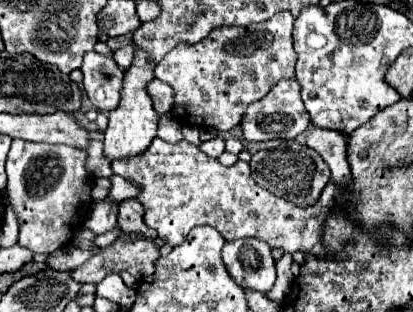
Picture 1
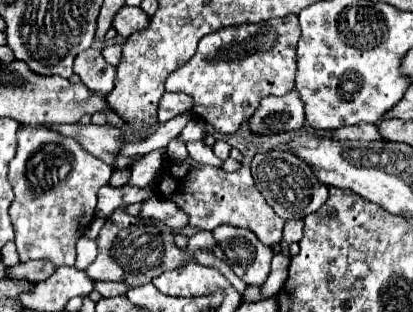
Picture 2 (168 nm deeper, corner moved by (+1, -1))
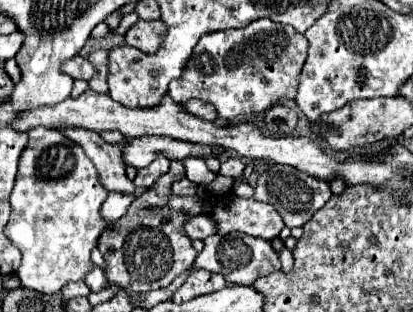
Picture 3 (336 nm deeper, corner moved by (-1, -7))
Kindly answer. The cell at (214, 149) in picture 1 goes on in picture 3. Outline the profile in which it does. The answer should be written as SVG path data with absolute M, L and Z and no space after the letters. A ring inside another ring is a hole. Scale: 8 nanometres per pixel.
M234 157L226 159L220 167L220 175L228 175L228 177L234 177L234 179L240 177L242 171L244 171L244 163L240 159L234 159Z

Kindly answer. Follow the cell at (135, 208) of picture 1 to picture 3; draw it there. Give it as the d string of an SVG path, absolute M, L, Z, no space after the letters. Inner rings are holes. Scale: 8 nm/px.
M190 215L184 223L184 233L190 239L206 239L208 235L216 233L216 223L212 223L208 215Z

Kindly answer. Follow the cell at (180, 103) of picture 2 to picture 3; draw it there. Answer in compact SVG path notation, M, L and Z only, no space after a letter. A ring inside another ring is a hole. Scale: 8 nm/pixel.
M190 99L186 103L182 103L182 109L194 117L200 117L200 119L206 119L206 121L214 121L218 115L216 115L216 109L210 105L210 103L204 103L204 101L198 101L198 99Z

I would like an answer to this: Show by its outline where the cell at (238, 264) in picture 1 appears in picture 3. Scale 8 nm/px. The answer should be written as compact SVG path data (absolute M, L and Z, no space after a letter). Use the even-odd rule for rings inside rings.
M246 233L210 235L204 239L204 251L194 261L194 269L220 273L228 283L234 285L252 285L258 277L280 271L280 259L268 241L262 241L258 237L250 237Z

